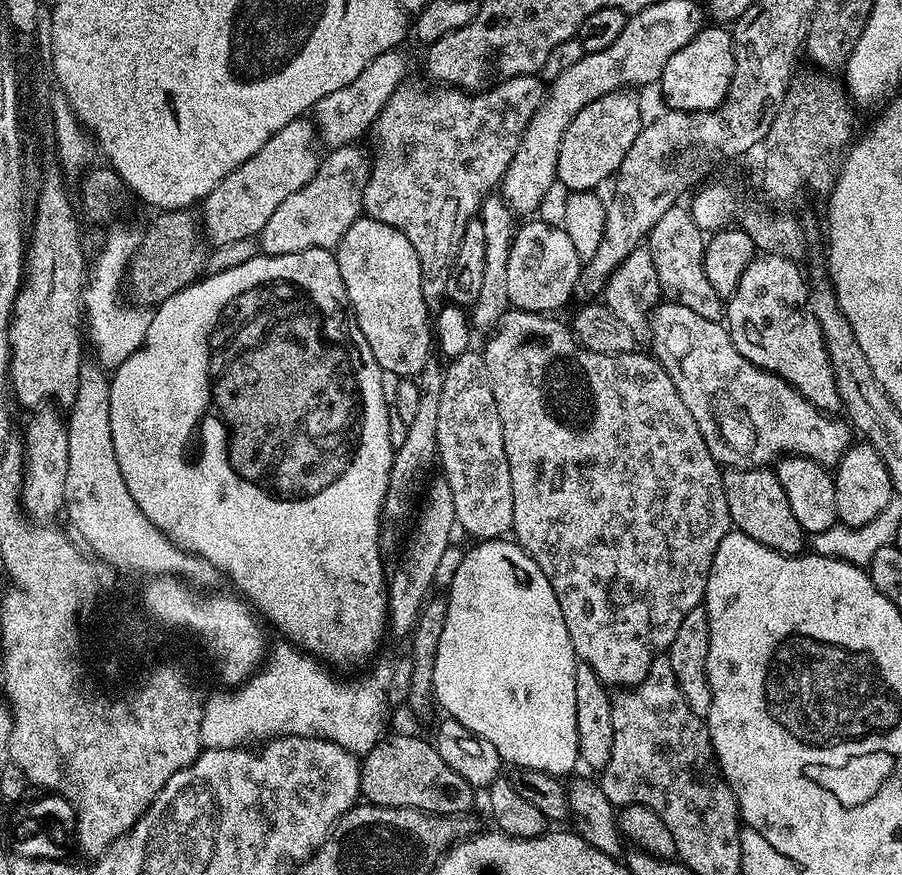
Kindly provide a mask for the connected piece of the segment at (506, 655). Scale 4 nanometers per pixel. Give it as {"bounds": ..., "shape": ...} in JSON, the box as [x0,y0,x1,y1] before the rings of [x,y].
{"bounds":[433,538,580,777],"shape":[[[508,538],[498,540],[481,540],[473,543],[473,548],[465,554],[460,560],[460,565],[456,568],[456,573],[452,576],[452,585],[446,591],[446,599],[448,601],[448,609],[446,610],[446,622],[442,629],[442,636],[438,641],[437,657],[434,658],[434,674],[433,674],[433,690],[435,692],[434,700],[437,705],[444,707],[449,717],[458,722],[462,722],[462,726],[466,726],[466,730],[474,730],[474,734],[478,734],[482,738],[486,738],[486,742],[494,745],[494,750],[498,750],[501,761],[505,765],[512,764],[513,769],[529,768],[530,770],[542,770],[551,776],[563,777],[564,772],[571,770],[580,760],[580,751],[578,750],[578,722],[576,721],[576,711],[574,710],[574,674],[576,673],[576,651],[572,649],[570,642],[570,634],[566,634],[566,618],[562,618],[562,606],[558,606],[558,598],[554,598],[554,590],[550,586],[550,582],[546,582],[546,574],[542,574],[542,570],[538,570],[538,562],[534,562],[534,558],[530,558],[530,554],[526,554],[519,544]]]}

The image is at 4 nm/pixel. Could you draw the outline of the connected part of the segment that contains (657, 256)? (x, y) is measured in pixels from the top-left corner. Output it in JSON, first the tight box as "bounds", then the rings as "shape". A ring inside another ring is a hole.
{"bounds":[646,206,726,321],"shape":[[[677,206],[666,210],[658,222],[654,222],[646,237],[646,247],[650,250],[654,270],[658,270],[660,291],[671,303],[687,306],[702,318],[723,321],[726,316],[726,304],[721,296],[714,294],[704,269],[704,245],[706,236],[695,224],[689,209]]]}

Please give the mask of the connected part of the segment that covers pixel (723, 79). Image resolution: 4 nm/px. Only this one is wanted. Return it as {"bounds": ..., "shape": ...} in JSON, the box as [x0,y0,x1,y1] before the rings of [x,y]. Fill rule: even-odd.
{"bounds":[658,26,734,112],"shape":[[[705,26],[700,33],[678,54],[670,54],[670,62],[666,62],[666,70],[662,70],[658,81],[658,89],[673,112],[712,112],[726,98],[730,90],[730,82],[734,78],[734,50],[732,49],[732,33],[724,26]]]}

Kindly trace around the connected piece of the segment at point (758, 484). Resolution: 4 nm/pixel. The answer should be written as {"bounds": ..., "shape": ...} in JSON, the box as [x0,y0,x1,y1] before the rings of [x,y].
{"bounds":[724,467,806,556],"shape":[[[771,467],[730,468],[724,472],[726,506],[730,509],[732,528],[737,532],[770,546],[775,552],[784,552],[787,556],[803,553],[806,548],[806,533],[798,526],[794,510],[790,510],[790,501],[786,499],[786,490],[778,482]]]}

